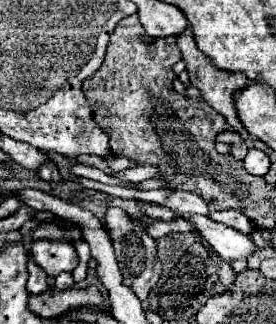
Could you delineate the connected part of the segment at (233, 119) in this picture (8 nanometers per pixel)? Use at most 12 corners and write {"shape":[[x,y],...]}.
{"shape":[[190,26],[176,38],[190,82],[246,140],[232,94],[250,80],[216,68]]}

